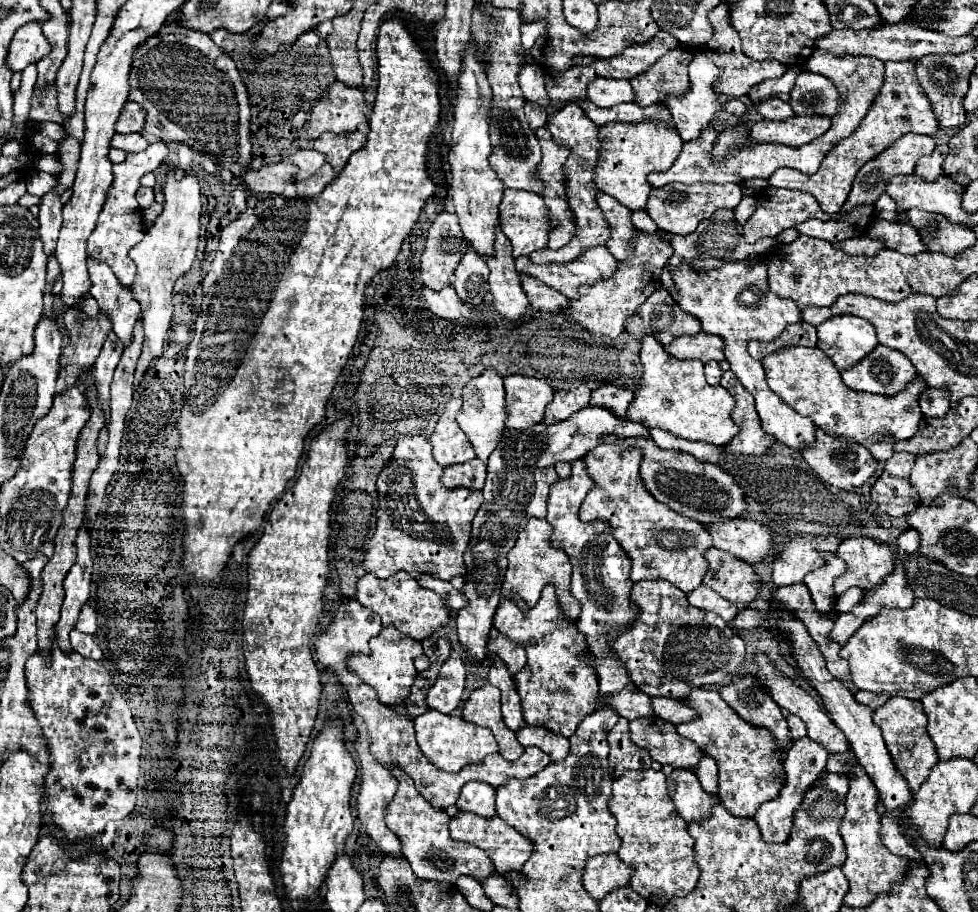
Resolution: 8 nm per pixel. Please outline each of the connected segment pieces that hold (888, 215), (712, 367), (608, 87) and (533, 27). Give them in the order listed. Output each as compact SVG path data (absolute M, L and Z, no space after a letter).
M882 193L880 199L876 201L876 213L878 213L878 217L882 217L882 219L894 221L894 215L896 215L896 203L894 203L886 193Z
M710 361L704 365L704 375L706 375L706 381L710 385L718 385L720 383L720 377L722 377L722 369L718 367L716 361Z
M594 79L588 83L588 99L596 107L612 107L618 103L634 101L634 91L624 79Z
M540 19L540 21L534 21L534 23L528 23L528 25L522 25L522 41L520 41L520 51L530 51L532 45L536 43L536 39L540 35L544 35L546 31L546 21Z

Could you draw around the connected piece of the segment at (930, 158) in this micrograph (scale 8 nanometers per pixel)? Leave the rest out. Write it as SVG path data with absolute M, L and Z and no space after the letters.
M936 145L936 149L930 155L924 155L916 163L916 173L928 181L938 179L942 173L942 161L946 159L948 145Z

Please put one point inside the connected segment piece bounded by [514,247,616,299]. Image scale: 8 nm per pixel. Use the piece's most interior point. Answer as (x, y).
(596, 263)

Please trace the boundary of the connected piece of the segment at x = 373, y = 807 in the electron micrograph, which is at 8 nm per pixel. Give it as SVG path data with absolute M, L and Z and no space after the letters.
M356 733L356 739L354 739L354 749L358 753L358 761L360 761L360 767L362 767L362 783L360 783L360 793L356 797L356 803L358 803L358 819L362 821L366 833L370 835L370 839L386 853L396 853L400 851L400 841L398 837L388 831L386 823L384 823L384 813L386 813L386 805L390 803L390 797L396 793L396 779L390 775L390 771L386 767L382 767L370 753L370 741L368 741L368 735L366 733Z

